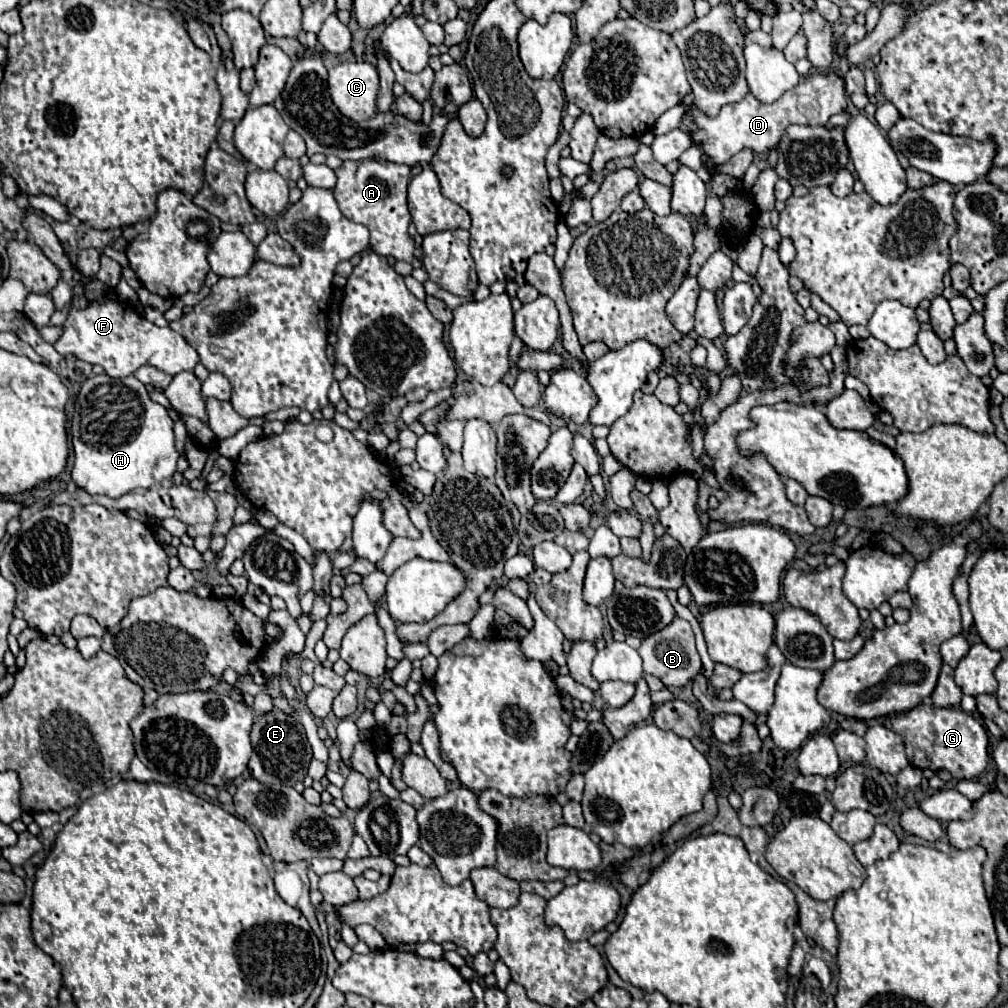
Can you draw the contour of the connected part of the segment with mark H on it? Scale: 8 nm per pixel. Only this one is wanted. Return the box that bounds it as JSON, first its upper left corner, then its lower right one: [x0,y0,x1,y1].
[71,373,179,499]

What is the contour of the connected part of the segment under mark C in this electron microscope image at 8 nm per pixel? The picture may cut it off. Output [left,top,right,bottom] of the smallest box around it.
[329,63,379,121]

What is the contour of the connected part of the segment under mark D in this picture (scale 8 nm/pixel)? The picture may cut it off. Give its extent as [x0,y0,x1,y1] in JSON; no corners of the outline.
[687,71,845,163]

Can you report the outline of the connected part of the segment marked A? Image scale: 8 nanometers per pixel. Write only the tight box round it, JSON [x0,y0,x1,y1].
[333,159,415,261]

